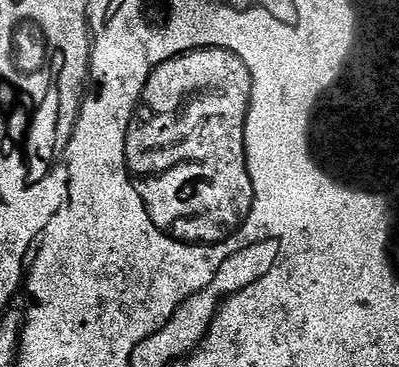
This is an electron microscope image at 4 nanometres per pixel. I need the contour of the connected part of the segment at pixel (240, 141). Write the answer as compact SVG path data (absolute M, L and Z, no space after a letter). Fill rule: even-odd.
M192 44L192 48L180 48L180 52L172 53L166 62L153 65L149 76L144 76L144 84L141 84L140 91L136 92L135 99L132 102L132 120L130 126L130 138L126 140L130 158L124 160L124 170L134 182L134 193L136 200L144 206L144 214L154 218L158 228L170 226L172 230L172 241L180 242L182 246L188 248L197 248L204 244L218 244L226 234L234 234L238 222L248 214L252 204L248 202L250 198L256 198L256 180L252 174L252 156L248 156L248 127L246 118L252 116L252 104L256 104L256 76L252 76L252 64L236 52L236 48L228 44Z

